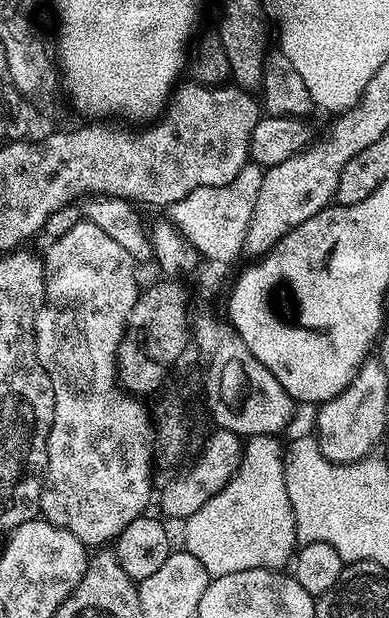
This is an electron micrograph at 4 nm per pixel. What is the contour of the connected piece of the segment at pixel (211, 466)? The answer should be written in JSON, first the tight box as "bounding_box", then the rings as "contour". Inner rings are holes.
{"bounding_box":[158,427,244,522],"contour":[[[216,427],[214,431],[215,433],[204,442],[199,457],[180,476],[173,477],[160,492],[158,489],[158,511],[164,517],[172,516],[173,519],[179,520],[178,522],[187,521],[190,516],[197,514],[197,510],[201,510],[201,506],[205,506],[205,502],[209,502],[209,498],[213,498],[213,494],[217,494],[229,483],[237,472],[237,466],[241,466],[244,441],[227,428]]]}

